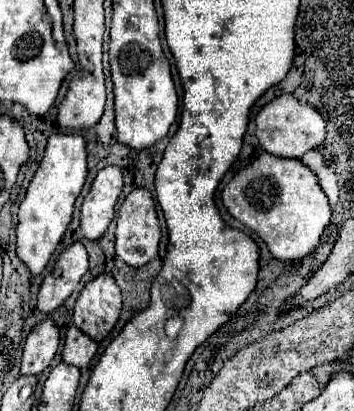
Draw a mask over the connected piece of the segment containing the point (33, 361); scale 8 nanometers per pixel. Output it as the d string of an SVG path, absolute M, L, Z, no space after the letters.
M50 319L38 323L24 343L22 375L40 375L54 359L58 343L60 343L58 327Z

